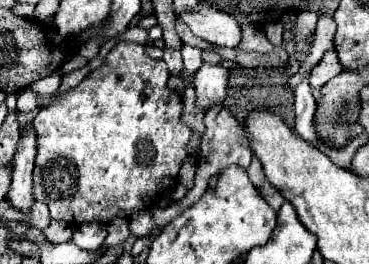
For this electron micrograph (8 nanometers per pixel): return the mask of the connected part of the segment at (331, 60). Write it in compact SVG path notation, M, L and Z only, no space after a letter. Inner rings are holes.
M331 49L323 55L323 59L313 67L311 71L311 87L323 87L329 79L333 79L333 75L339 75L343 69L339 65L337 53Z

